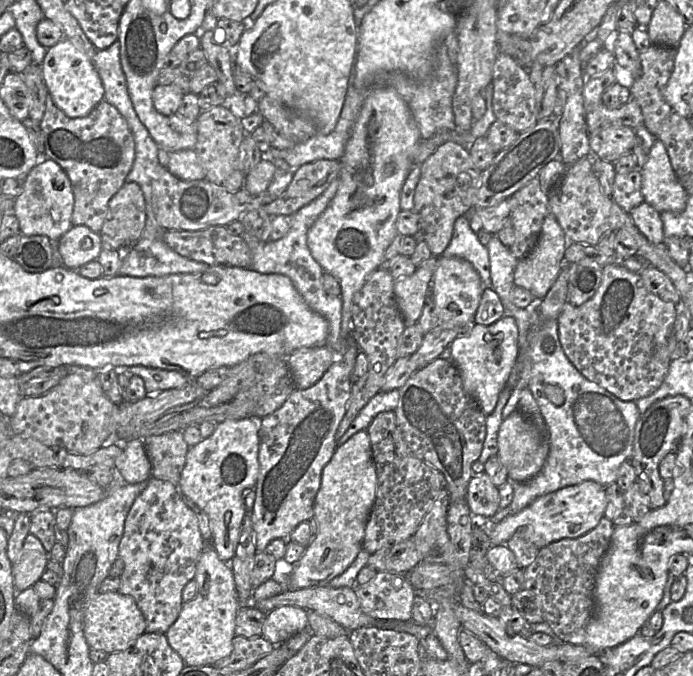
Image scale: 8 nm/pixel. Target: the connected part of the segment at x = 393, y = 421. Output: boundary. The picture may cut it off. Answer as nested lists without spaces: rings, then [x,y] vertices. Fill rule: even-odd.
[[[438,357],[415,371],[398,391],[396,409],[379,413],[366,429],[377,474],[377,490],[366,523],[362,549],[371,554],[367,565],[376,571],[407,573],[422,562],[411,537],[441,491],[439,472],[447,482],[449,502],[466,498],[469,481],[474,475],[471,466],[483,448],[487,415],[465,391],[461,376],[449,358]]]

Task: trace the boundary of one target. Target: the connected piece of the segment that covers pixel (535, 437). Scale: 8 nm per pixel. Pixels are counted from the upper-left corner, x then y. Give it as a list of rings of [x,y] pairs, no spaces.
[[[519,411],[503,419],[498,430],[498,458],[506,468],[508,480],[522,483],[534,478],[543,468],[549,454],[548,428],[539,429]]]

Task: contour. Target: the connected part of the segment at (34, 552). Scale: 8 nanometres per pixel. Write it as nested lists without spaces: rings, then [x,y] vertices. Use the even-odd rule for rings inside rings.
[[[28,533],[18,559],[12,564],[12,576],[17,592],[32,587],[46,570],[48,552],[34,535]]]

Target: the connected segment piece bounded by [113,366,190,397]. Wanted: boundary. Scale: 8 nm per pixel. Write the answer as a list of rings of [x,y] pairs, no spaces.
[[[118,366],[113,368],[117,374],[129,372],[131,375],[140,376],[145,385],[146,396],[155,397],[162,391],[182,388],[190,380],[174,370],[151,368],[145,366]]]

